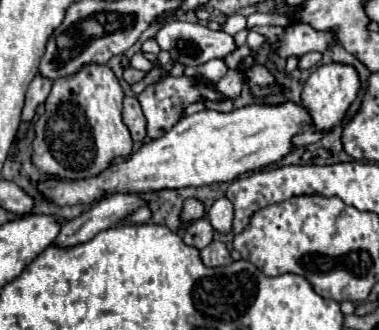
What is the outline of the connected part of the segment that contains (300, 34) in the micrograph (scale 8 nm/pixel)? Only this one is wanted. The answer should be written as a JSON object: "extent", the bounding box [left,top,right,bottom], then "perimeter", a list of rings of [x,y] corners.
{"extent":[275,23,335,59],"perimeter":[[[291,23],[289,27],[285,27],[283,35],[279,37],[279,47],[275,49],[275,53],[283,59],[301,57],[311,51],[323,53],[333,43],[335,39],[331,33],[319,33],[305,23]]]}

